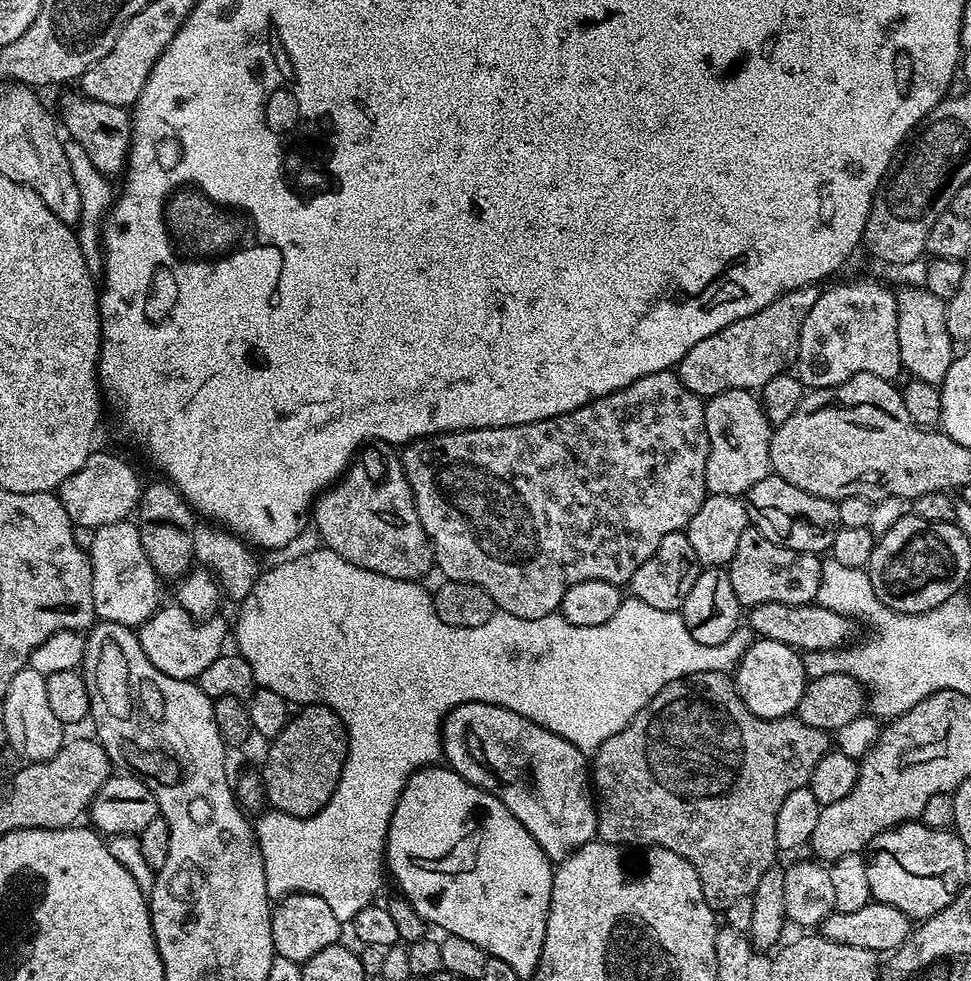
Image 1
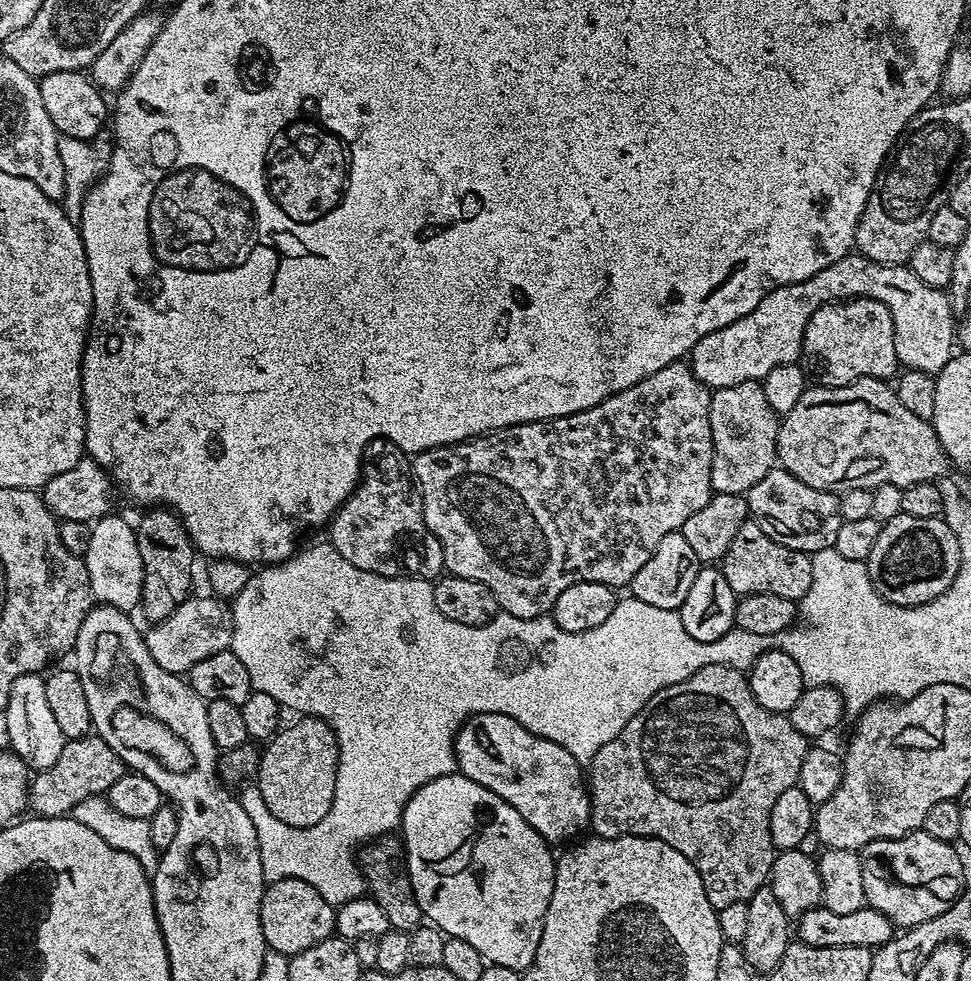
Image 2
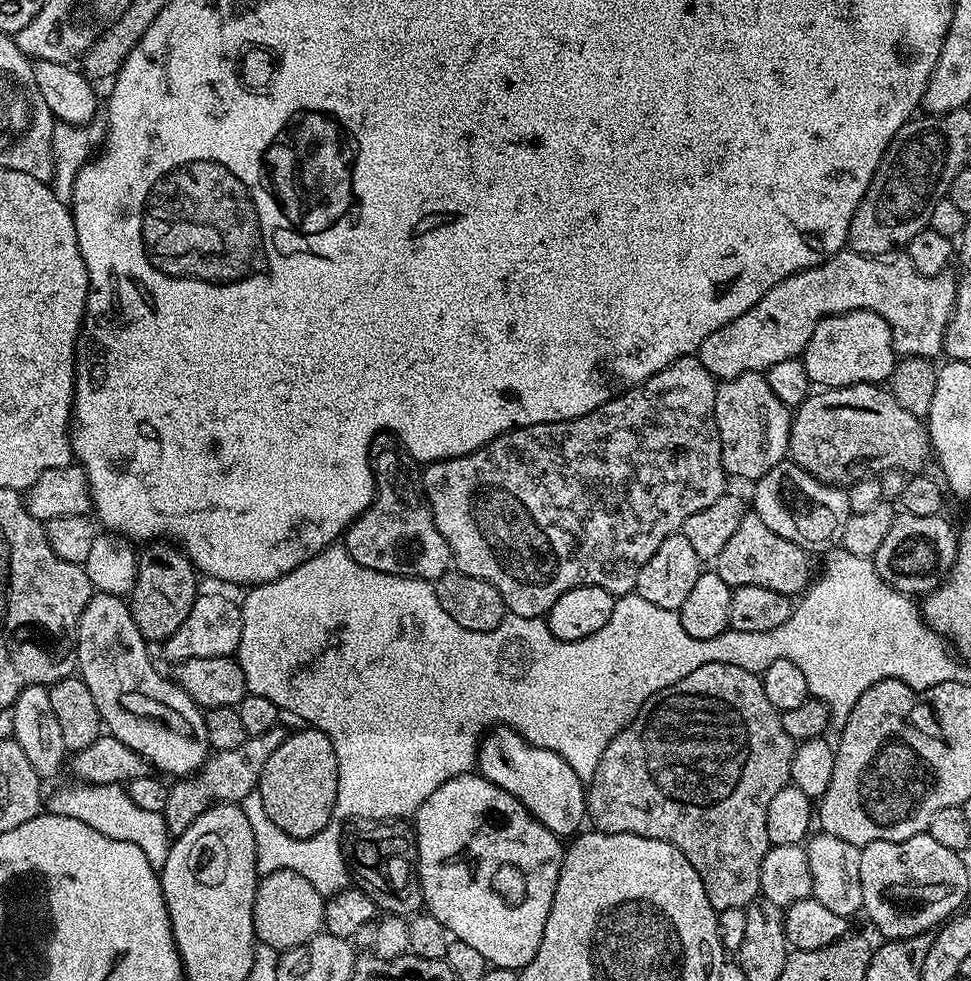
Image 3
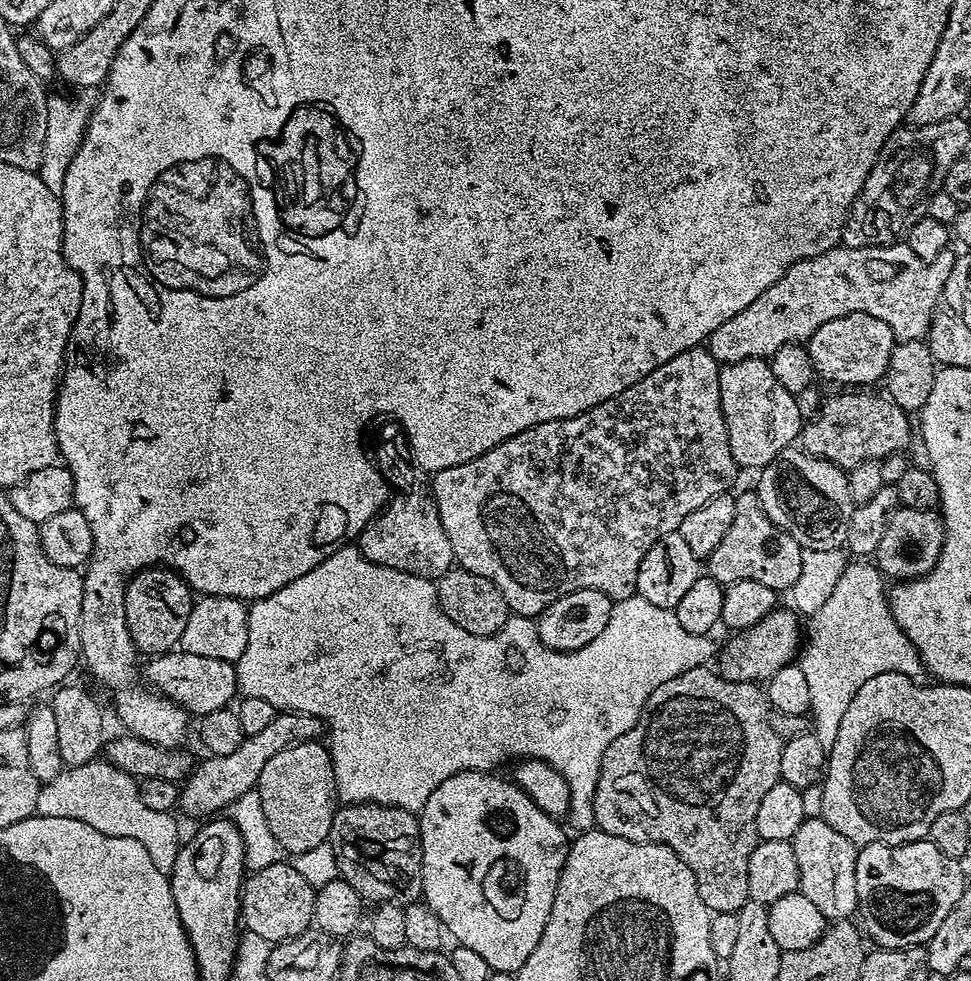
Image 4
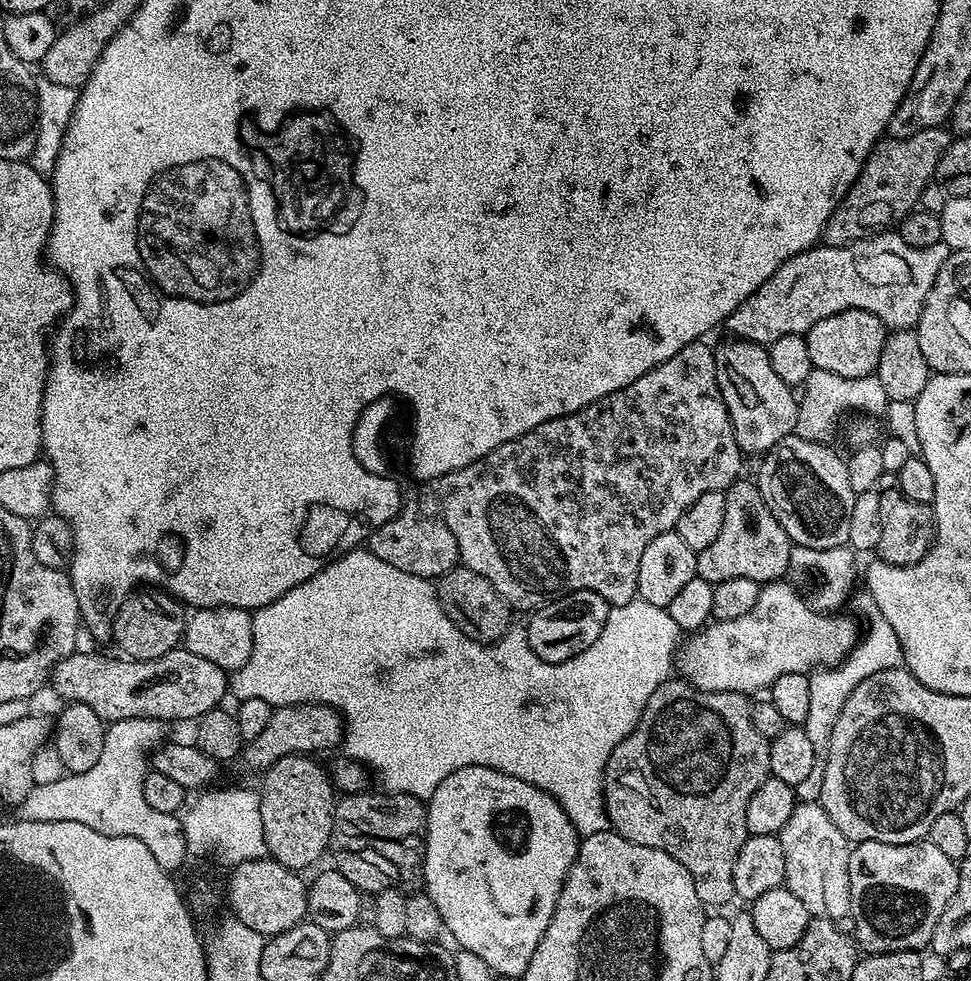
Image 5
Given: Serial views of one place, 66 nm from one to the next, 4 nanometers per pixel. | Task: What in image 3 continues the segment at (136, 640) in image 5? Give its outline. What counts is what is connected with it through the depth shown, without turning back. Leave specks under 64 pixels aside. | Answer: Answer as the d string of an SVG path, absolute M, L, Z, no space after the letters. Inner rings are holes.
M152 542L148 548L138 556L138 567L136 570L136 581L130 593L132 600L131 627L140 631L145 641L163 642L186 622L186 614L194 606L198 595L196 589L197 569L188 556L172 542Z

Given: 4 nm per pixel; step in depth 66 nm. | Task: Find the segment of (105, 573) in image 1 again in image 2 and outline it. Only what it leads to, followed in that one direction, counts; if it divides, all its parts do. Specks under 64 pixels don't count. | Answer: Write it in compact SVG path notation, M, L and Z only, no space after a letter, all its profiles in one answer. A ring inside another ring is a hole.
M109 514L91 525L90 544L82 559L86 574L90 574L93 601L96 604L114 606L120 613L128 614L131 608L135 609L139 605L144 567L142 554L138 554L135 527L116 515Z

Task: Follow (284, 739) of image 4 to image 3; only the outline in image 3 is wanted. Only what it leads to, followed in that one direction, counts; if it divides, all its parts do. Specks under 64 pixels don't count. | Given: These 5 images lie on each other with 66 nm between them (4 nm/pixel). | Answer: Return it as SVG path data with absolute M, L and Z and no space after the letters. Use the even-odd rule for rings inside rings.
M277 726L266 730L266 734L251 737L234 750L213 751L199 772L177 779L169 787L162 813L169 833L185 832L194 822L194 818L198 818L201 810L210 808L213 804L240 804L249 794L257 791L266 758L270 758L270 754L274 754L274 750L282 746L286 735L285 729L282 729L283 727Z

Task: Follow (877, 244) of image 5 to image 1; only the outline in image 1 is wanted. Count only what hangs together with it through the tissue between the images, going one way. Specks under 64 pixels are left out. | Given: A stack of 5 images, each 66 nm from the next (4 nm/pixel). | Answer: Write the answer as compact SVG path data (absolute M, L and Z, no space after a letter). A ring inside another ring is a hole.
M816 286L790 290L758 310L758 314L734 322L726 330L710 334L710 338L702 338L678 365L678 375L686 390L701 398L711 398L726 390L759 390L770 378L789 371L796 363L802 322L820 294L821 289ZM904 288L896 292L898 302L898 354L909 377L939 386L946 378L954 359L954 341L946 330L945 301L930 294L927 288Z

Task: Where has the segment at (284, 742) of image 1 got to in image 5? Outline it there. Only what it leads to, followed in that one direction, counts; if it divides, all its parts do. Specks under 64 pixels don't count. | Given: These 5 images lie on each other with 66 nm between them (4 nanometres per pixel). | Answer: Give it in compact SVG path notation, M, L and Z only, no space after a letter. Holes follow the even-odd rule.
M308 754L278 758L278 762L263 769L264 781L258 784L268 856L293 870L310 867L323 852L325 855L329 851L332 842L332 778L329 769L316 760L319 759Z

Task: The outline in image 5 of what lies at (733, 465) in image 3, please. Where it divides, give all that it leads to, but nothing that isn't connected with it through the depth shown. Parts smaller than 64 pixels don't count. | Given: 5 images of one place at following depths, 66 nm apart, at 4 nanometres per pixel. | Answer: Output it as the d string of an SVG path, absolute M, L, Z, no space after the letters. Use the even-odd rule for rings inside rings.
M728 338L725 344L715 345L714 351L718 390L722 394L722 402L726 402L726 410L730 414L730 422L734 426L734 438L738 442L741 453L766 453L782 438L793 435L796 427L798 396L793 385L782 382L782 378L778 378L778 373L774 371L774 366L770 366L767 347L749 340Z

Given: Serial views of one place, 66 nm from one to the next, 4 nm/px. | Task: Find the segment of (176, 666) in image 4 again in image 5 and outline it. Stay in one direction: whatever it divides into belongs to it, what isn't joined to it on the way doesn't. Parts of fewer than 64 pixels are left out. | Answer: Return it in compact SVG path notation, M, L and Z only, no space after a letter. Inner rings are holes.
M183 646L174 647L162 654L162 658L153 660L119 659L77 650L56 664L50 688L61 696L61 701L90 706L105 722L126 718L195 722L210 710L221 707L225 703L224 695L227 697L230 692L229 673Z

